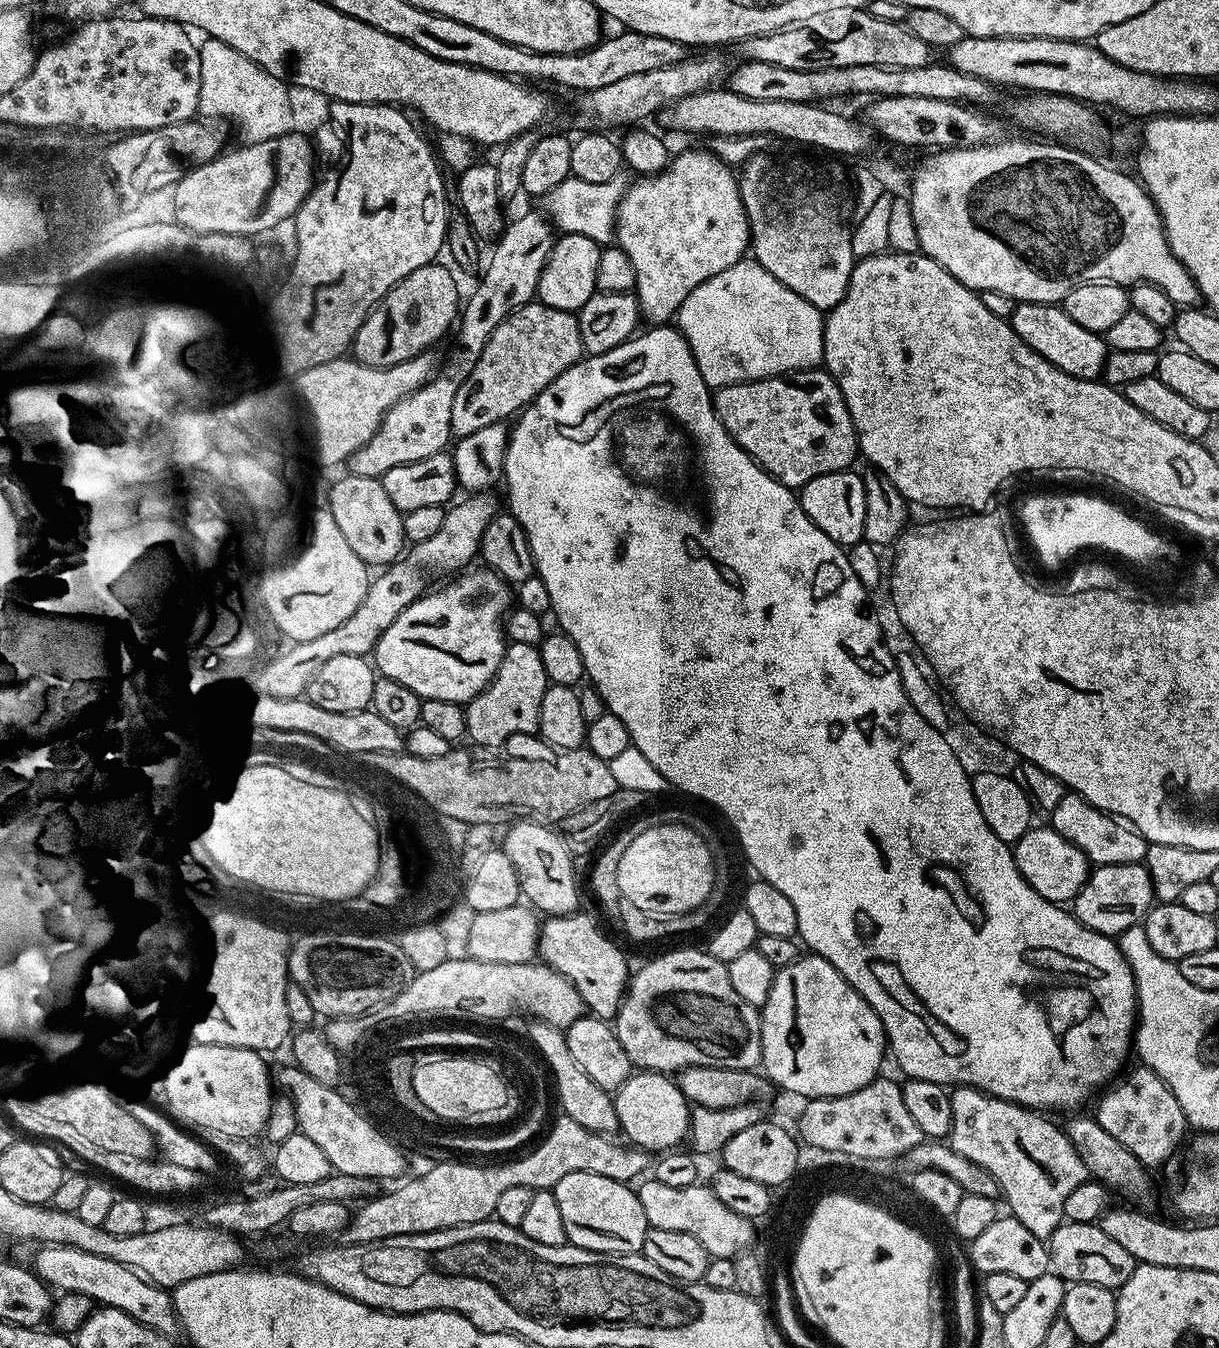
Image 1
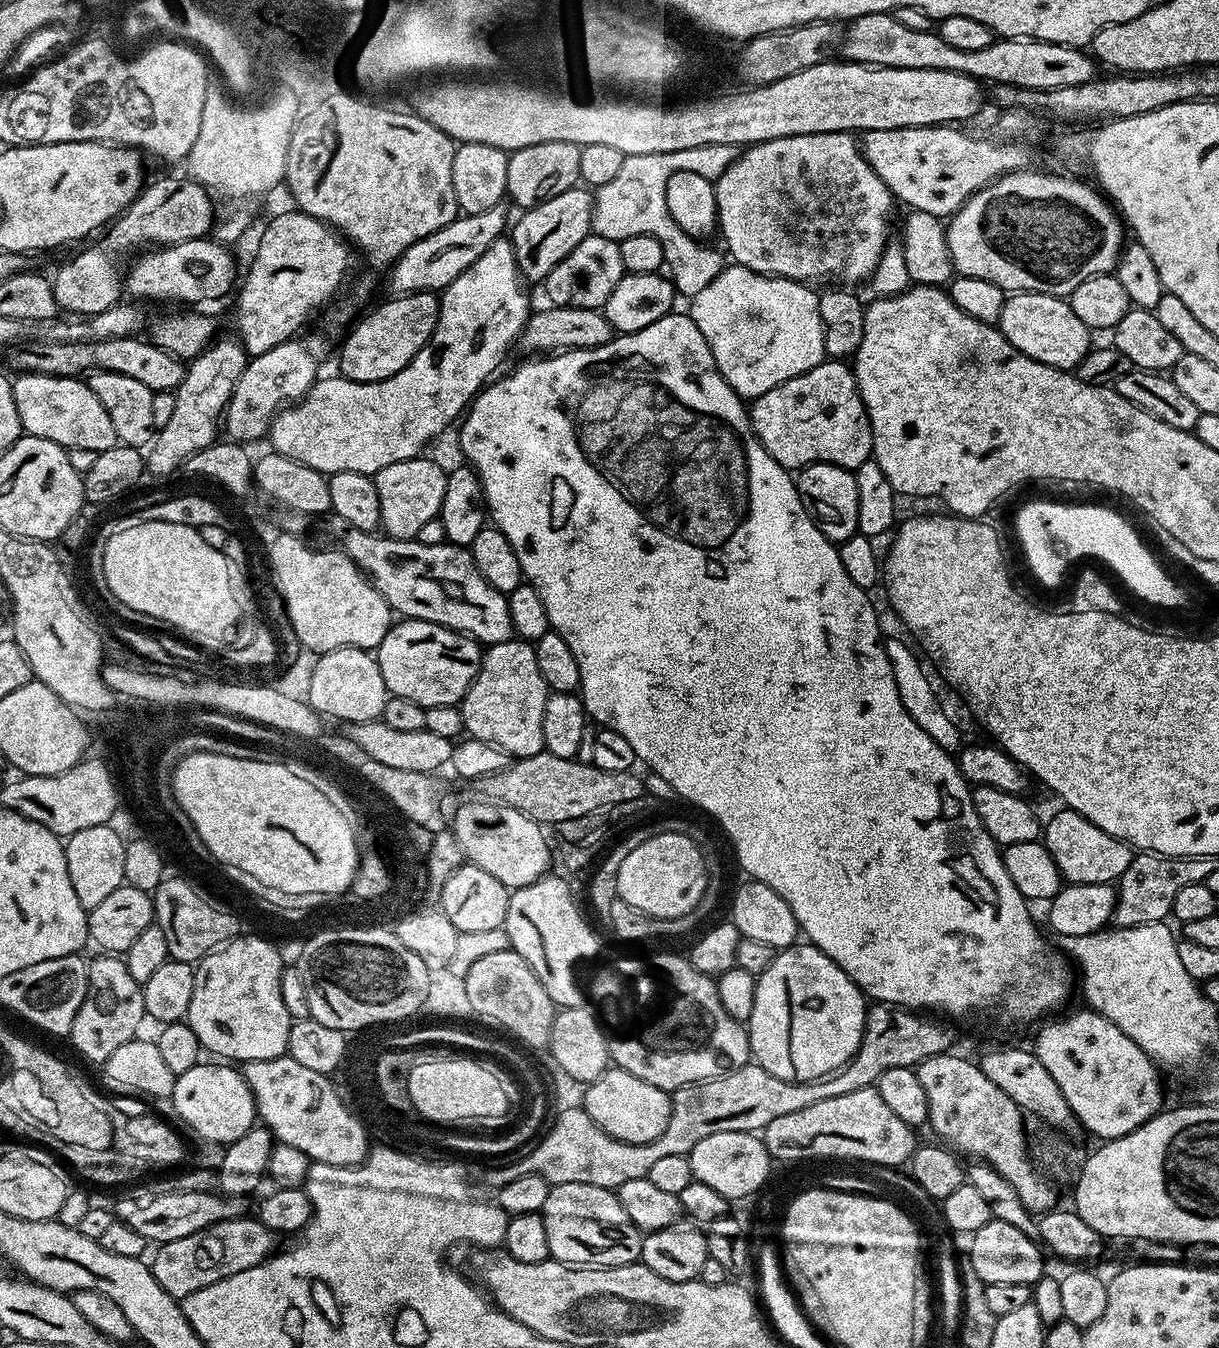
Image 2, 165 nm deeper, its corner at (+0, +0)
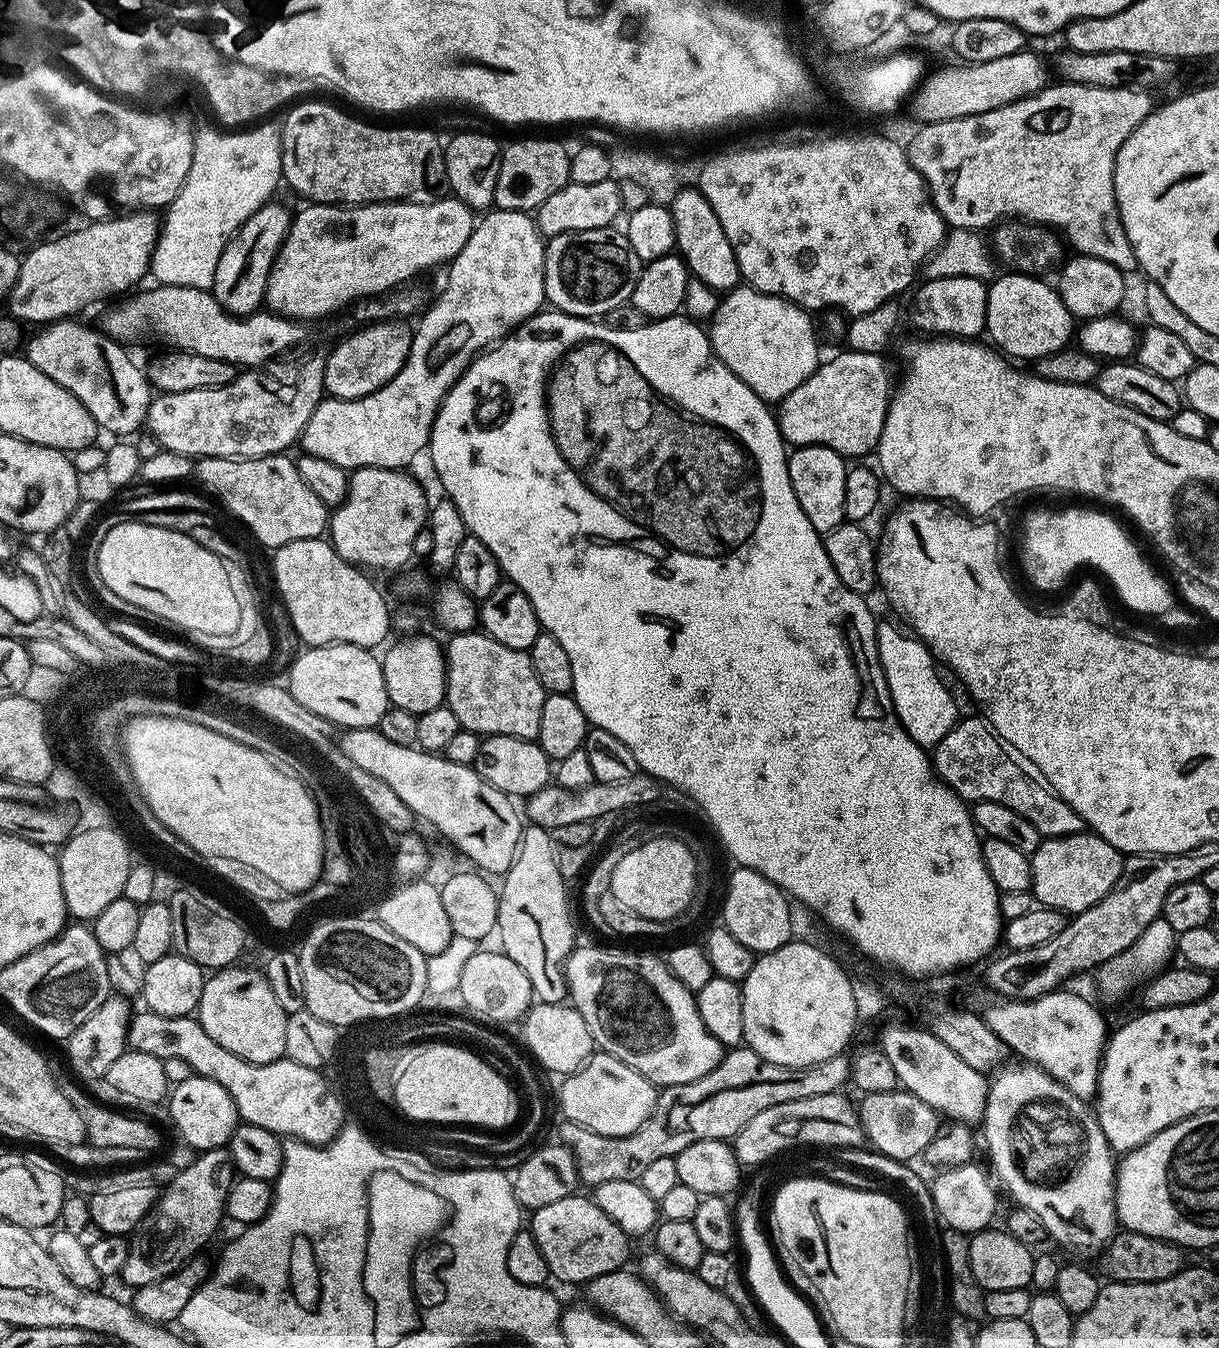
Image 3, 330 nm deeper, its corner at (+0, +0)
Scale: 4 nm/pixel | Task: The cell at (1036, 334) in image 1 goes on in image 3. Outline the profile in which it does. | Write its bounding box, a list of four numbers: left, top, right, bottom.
[984,270,1074,362]

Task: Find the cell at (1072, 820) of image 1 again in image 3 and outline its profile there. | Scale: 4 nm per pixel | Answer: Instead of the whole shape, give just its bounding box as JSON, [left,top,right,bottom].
[1031,830,1125,914]

